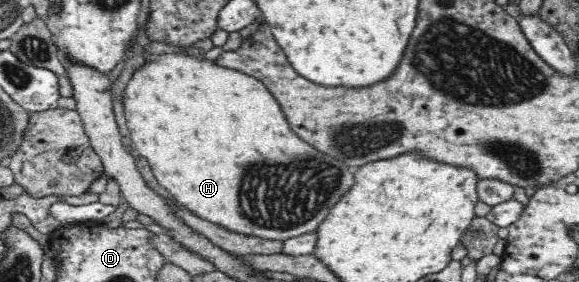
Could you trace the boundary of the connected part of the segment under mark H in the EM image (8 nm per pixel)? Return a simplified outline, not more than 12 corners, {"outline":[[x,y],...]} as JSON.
{"outline":[[161,53],[127,144],[177,204],[283,240],[353,170],[256,77]]}

